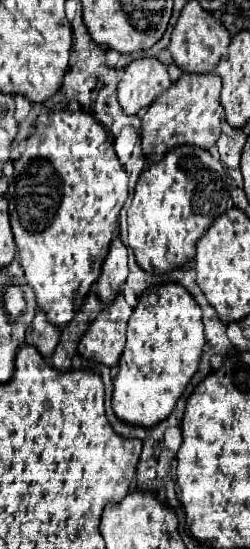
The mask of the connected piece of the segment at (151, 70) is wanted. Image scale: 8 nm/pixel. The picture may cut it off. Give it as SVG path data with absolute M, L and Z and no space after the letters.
M158 58L134 60L120 74L118 102L126 114L138 114L170 84L168 68Z

